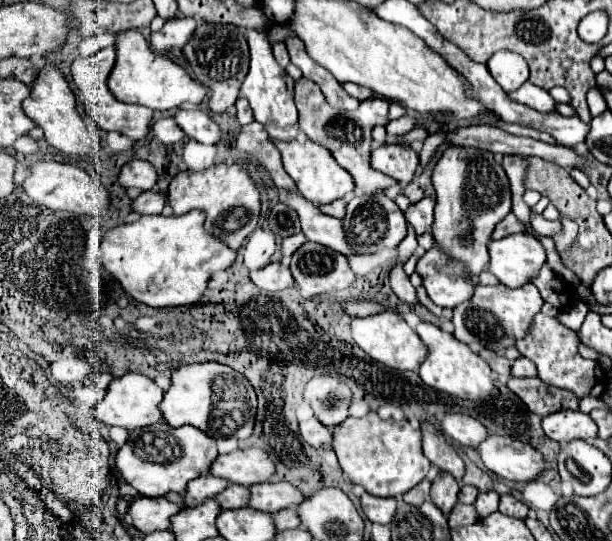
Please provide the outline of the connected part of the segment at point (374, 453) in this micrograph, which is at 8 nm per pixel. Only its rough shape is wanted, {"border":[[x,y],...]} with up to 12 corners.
{"border":[[376,412],[350,416],[332,444],[350,480],[398,498],[430,460],[422,432]]}

